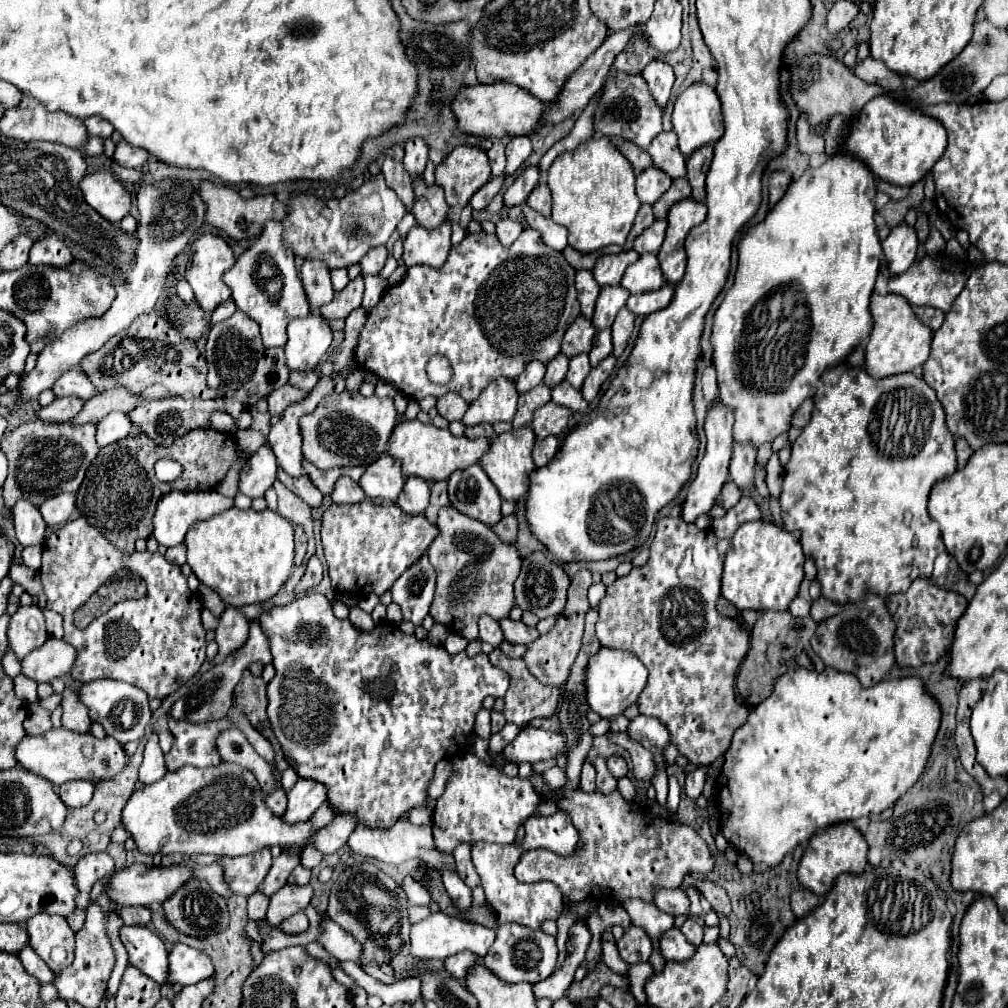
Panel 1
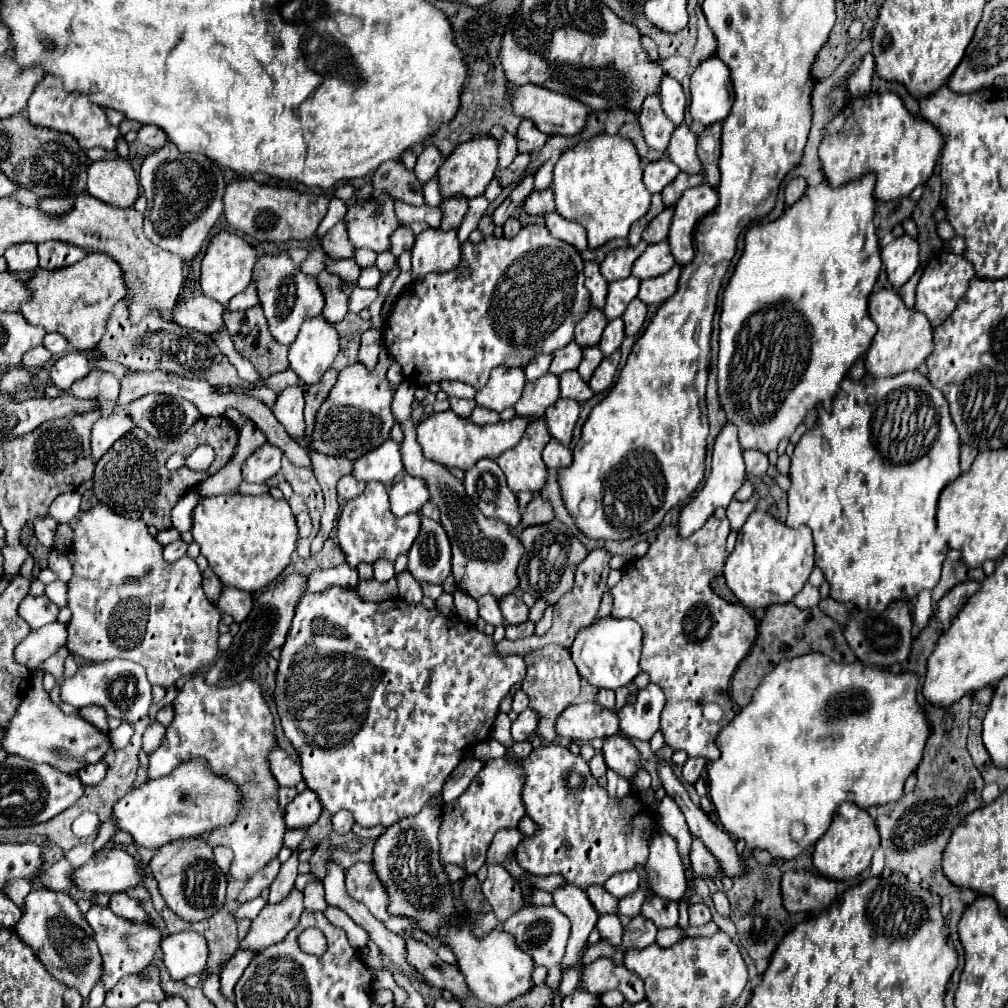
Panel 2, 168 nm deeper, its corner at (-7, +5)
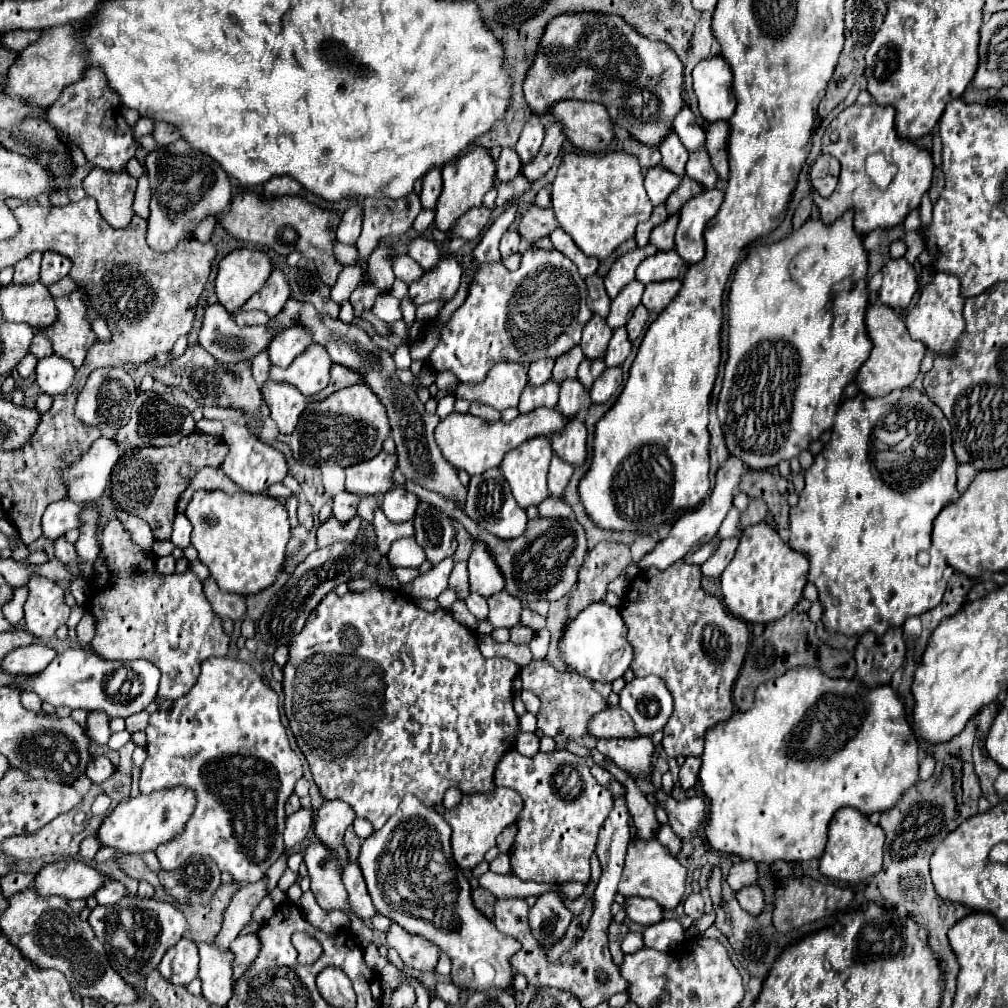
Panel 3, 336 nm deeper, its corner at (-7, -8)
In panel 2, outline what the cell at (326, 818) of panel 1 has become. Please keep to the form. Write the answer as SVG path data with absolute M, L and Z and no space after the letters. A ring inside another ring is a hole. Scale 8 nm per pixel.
M294 828L294 830L288 830L286 836L284 836L284 846L296 848L296 846L304 840L306 834L308 834L308 828Z

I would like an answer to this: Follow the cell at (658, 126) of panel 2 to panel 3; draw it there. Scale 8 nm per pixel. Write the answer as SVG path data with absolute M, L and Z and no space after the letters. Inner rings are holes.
M670 133L664 141L662 141L662 145L658 147L660 149L660 153L662 153L662 165L666 167L666 169L670 169L672 173L676 173L676 175L680 175L680 177L684 177L684 173L686 173L686 161L688 161L688 149L682 145L682 141L678 139L678 135L676 133Z

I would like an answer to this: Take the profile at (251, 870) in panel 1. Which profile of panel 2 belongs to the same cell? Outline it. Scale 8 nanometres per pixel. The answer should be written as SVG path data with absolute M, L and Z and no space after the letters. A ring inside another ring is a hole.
M202 676L192 678L184 684L176 700L172 702L174 720L166 728L162 746L150 756L148 776L160 778L172 772L172 764L182 764L190 758L204 758L210 768L234 780L244 796L244 810L230 828L218 828L206 838L210 846L226 846L234 852L230 866L232 880L250 880L270 860L274 860L282 848L286 832L284 816L278 808L278 784L272 778L266 762L266 754L272 750L274 720L262 698L260 684L244 680L232 688L210 688ZM232 832L232 834L230 834Z

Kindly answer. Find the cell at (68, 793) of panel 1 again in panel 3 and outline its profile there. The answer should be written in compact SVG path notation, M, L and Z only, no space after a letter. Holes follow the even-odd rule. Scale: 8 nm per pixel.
M98 755L92 757L88 763L88 771L86 775L90 777L90 781L94 783L102 783L106 777L110 777L114 773L114 765L110 763L110 759L106 755Z

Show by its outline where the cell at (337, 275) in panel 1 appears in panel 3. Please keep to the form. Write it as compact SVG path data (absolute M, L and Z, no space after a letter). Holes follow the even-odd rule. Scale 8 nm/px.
M390 293L382 295L376 305L374 305L374 315L378 319L384 319L388 323L394 323L394 321L400 321L402 319L402 309L400 309L400 299L392 297Z

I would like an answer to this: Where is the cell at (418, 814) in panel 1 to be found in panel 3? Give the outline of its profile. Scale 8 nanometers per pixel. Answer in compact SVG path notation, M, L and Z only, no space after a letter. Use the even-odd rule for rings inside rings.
M406 795L400 803L398 813L394 813L386 825L374 831L364 839L358 865L362 867L370 897L376 905L376 911L398 921L410 933L422 933L422 937L430 937L440 951L448 953L452 959L452 983L458 987L474 987L476 991L496 987L510 987L514 971L510 969L510 955L518 951L518 941L500 933L494 923L474 907L472 889L466 879L466 873L454 865L452 849L450 849L450 825L438 815L434 809L418 803L418 797Z

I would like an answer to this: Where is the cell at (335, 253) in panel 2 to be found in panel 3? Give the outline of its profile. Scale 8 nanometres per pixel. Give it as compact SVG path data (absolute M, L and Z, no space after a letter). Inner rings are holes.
M356 203L354 207L350 207L342 215L342 223L340 223L338 231L336 231L340 243L354 243L360 237L360 231L362 231L362 213L364 213L364 205Z

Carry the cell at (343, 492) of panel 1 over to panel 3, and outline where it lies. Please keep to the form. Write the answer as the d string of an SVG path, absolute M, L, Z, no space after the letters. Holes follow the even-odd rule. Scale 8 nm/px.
M348 491L338 493L338 495L332 499L332 515L334 515L340 523L350 521L350 519L356 515L358 501L360 501L360 497L354 495L354 493L348 493Z

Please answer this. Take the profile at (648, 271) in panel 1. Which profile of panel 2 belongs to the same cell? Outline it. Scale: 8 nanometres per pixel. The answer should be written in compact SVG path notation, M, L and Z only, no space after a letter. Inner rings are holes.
M664 240L662 244L652 244L652 246L648 246L648 250L644 252L644 256L640 256L640 258L634 262L632 276L640 278L640 280L656 278L656 276L666 274L672 266L674 266L674 258L672 258L672 254L670 254L668 242Z

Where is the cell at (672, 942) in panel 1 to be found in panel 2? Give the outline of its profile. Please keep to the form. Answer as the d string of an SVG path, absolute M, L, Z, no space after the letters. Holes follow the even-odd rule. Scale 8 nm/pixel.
M656 896L644 902L642 916L652 920L658 928L676 928L678 926L678 902L662 900L660 896Z

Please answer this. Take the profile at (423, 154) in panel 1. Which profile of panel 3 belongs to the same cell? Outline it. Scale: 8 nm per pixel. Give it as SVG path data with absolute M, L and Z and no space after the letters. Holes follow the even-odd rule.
M430 169L430 173L426 173L426 177L422 179L422 193L420 193L422 207L424 209L434 209L440 191L442 191L440 169Z

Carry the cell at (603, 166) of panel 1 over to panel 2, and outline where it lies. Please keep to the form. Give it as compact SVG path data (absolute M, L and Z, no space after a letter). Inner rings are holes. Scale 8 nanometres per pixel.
M598 134L586 142L576 144L574 148L568 148L560 160L554 164L554 182L552 190L556 196L556 212L564 216L566 220L574 220L584 226L588 236L588 248L596 250L598 246L606 244L614 238L626 238L630 226L640 220L648 208L650 208L650 192L646 192L646 186L642 182L642 164L640 156L634 146L628 144L628 140L622 140L618 134Z

